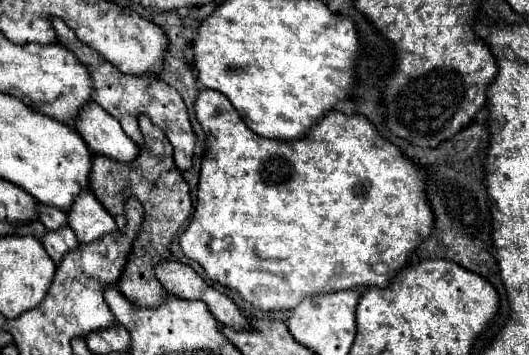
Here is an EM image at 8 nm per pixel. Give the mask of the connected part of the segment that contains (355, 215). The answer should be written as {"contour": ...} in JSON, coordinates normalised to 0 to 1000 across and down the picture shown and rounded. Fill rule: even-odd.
{"contour":[[[382,251],[367,307],[374,341],[393,375],[393,437],[386,442],[386,465],[378,482],[374,577],[367,594],[367,617],[359,623],[355,645],[344,656],[340,696],[348,718],[355,718],[359,730],[367,730],[386,752],[393,786],[412,792],[435,814],[446,814],[484,870],[552,876],[578,837],[597,837],[609,825],[628,825],[647,814],[696,814],[696,808],[726,814],[737,803],[737,786],[771,746],[775,718],[786,707],[786,696],[794,696],[794,673],[802,673],[802,662],[817,651],[817,594],[809,594],[809,572],[802,572],[802,504],[794,504],[794,482],[786,482],[786,465],[775,459],[779,448],[767,448],[767,437],[756,425],[752,408],[726,392],[688,324],[658,330],[643,313],[616,318],[605,335],[605,346],[590,358],[584,383],[556,397],[558,420],[552,420],[552,408],[544,403],[491,386],[476,363],[469,363],[457,330],[450,324],[450,313],[439,301],[439,290],[405,251]]]}

